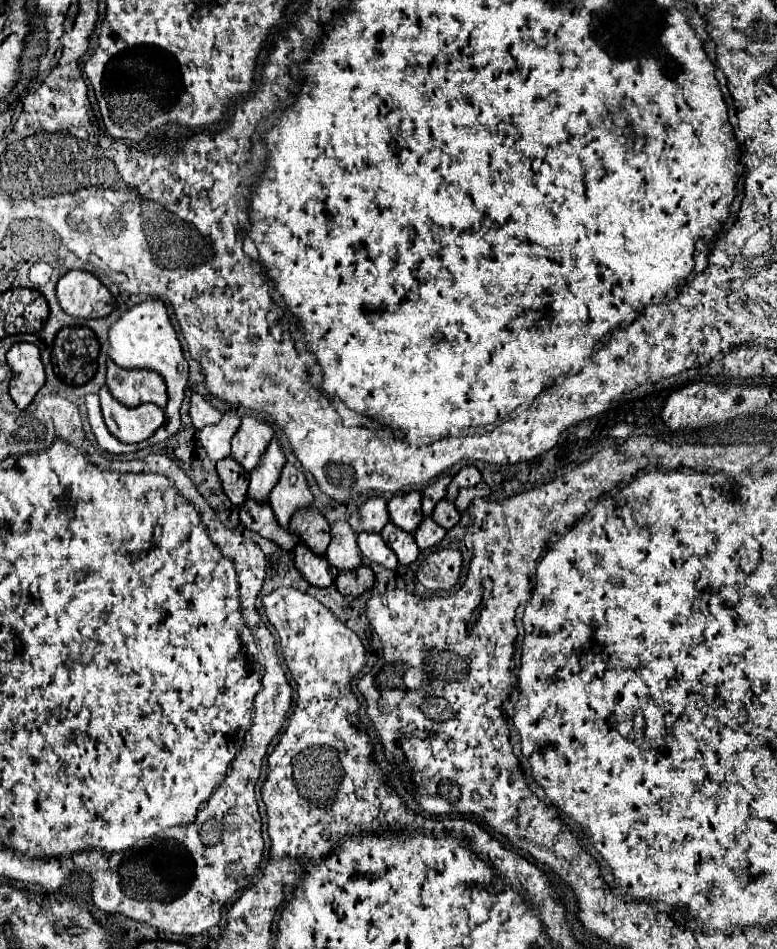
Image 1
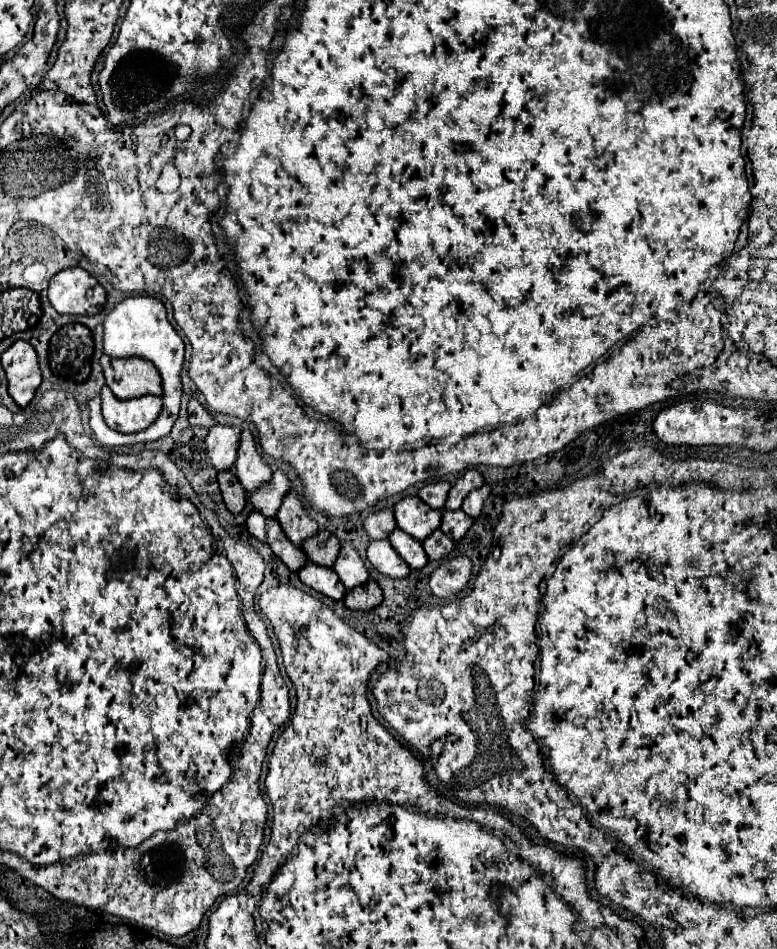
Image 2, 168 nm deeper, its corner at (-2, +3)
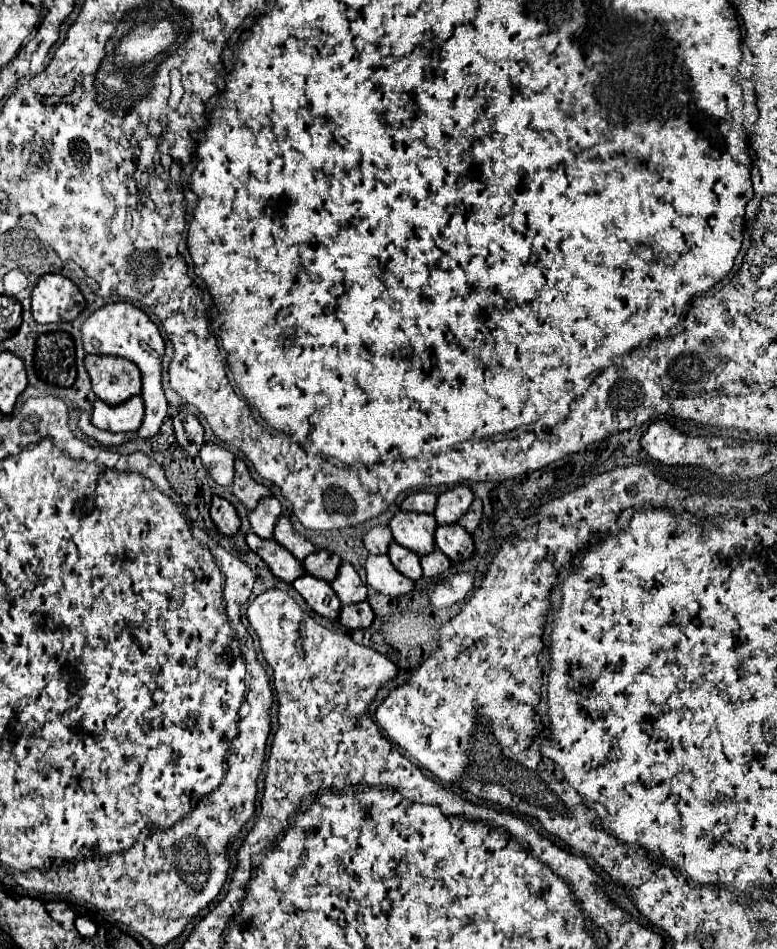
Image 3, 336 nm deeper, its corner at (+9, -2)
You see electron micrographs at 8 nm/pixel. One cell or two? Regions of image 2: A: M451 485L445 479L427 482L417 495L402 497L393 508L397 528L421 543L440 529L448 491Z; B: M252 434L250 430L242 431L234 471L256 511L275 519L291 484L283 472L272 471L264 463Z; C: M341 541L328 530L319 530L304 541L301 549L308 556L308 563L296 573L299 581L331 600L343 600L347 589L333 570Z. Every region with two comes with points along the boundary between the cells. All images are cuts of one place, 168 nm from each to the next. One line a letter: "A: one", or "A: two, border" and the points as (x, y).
A: two, border (417, 494), (430, 507), (442, 510)
B: two, border (273, 471), (271, 478), (248, 496)
C: two, border (309, 561), (321, 565), (332, 568)

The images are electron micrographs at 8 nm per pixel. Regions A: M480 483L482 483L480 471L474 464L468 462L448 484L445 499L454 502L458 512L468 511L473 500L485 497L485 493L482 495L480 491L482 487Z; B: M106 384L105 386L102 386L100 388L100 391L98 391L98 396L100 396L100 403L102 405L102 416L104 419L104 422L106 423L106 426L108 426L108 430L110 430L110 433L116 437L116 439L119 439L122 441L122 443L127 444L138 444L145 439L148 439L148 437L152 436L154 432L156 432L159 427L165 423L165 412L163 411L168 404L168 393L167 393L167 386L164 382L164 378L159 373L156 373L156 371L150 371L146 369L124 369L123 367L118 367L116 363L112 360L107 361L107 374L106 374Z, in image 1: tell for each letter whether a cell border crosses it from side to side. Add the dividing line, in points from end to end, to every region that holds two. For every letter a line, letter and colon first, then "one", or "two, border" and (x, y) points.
A: two, border (479, 484), (463, 487), (453, 501)
B: two, border (105, 386), (113, 396), (127, 406), (132, 407), (149, 402), (163, 409)

